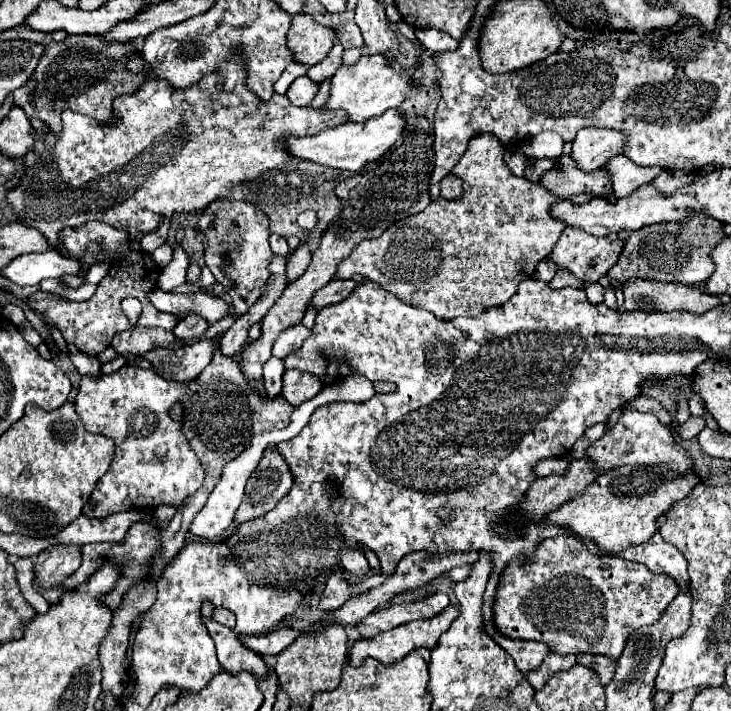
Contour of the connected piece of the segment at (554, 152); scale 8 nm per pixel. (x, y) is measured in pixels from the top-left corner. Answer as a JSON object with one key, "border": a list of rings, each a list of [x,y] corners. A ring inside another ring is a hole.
{"border":[[[543,131],[535,137],[523,139],[519,147],[531,159],[557,159],[563,153],[563,143],[565,141],[559,137],[559,133]]]}

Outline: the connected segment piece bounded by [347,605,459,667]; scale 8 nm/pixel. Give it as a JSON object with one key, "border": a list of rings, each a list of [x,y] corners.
{"border":[[[449,605],[445,611],[441,611],[441,613],[435,615],[433,619],[427,619],[427,621],[411,621],[411,623],[399,625],[399,627],[395,627],[395,629],[391,629],[391,631],[379,633],[379,635],[371,637],[371,639],[359,639],[359,641],[353,643],[353,647],[351,647],[349,655],[347,655],[347,663],[349,663],[351,667],[357,667],[357,665],[361,665],[367,657],[373,657],[373,659],[381,661],[383,665],[393,665],[395,661],[401,661],[407,653],[411,653],[411,651],[415,651],[415,649],[421,649],[421,647],[433,649],[433,647],[437,647],[439,637],[449,629],[449,625],[453,623],[453,619],[455,619],[457,615],[459,615],[459,611],[457,611],[453,605]]]}

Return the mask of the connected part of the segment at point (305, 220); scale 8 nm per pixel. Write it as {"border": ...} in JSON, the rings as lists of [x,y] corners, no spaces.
{"border":[[[303,211],[303,213],[297,217],[297,225],[299,225],[299,229],[303,229],[305,233],[315,231],[315,229],[317,229],[317,223],[319,223],[319,219],[317,219],[317,213],[313,213],[313,211]]]}

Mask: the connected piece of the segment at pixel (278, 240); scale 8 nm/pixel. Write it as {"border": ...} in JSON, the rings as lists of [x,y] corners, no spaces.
{"border":[[[271,235],[271,237],[269,237],[269,245],[271,245],[271,251],[273,251],[275,255],[281,255],[281,257],[287,257],[287,255],[289,255],[289,245],[287,245],[285,237]]]}

